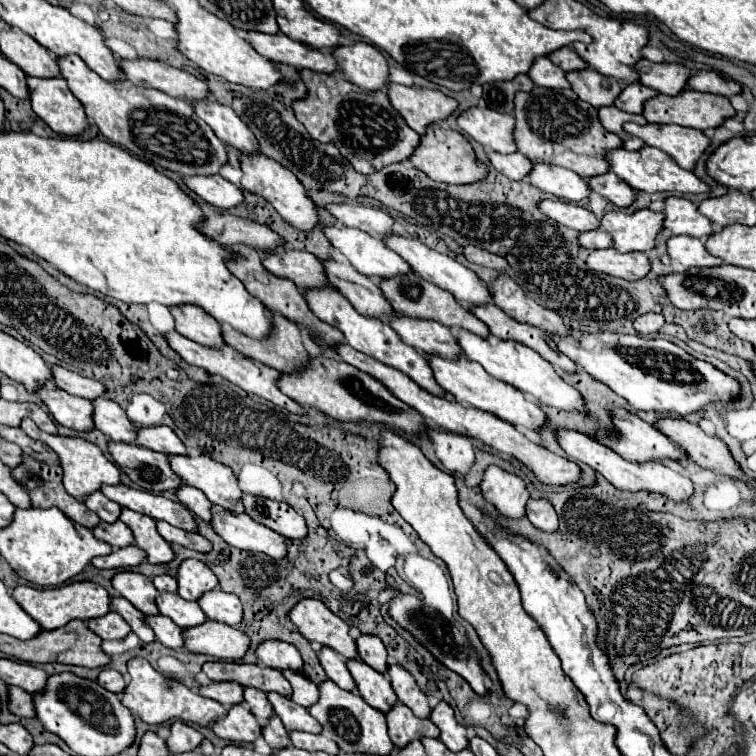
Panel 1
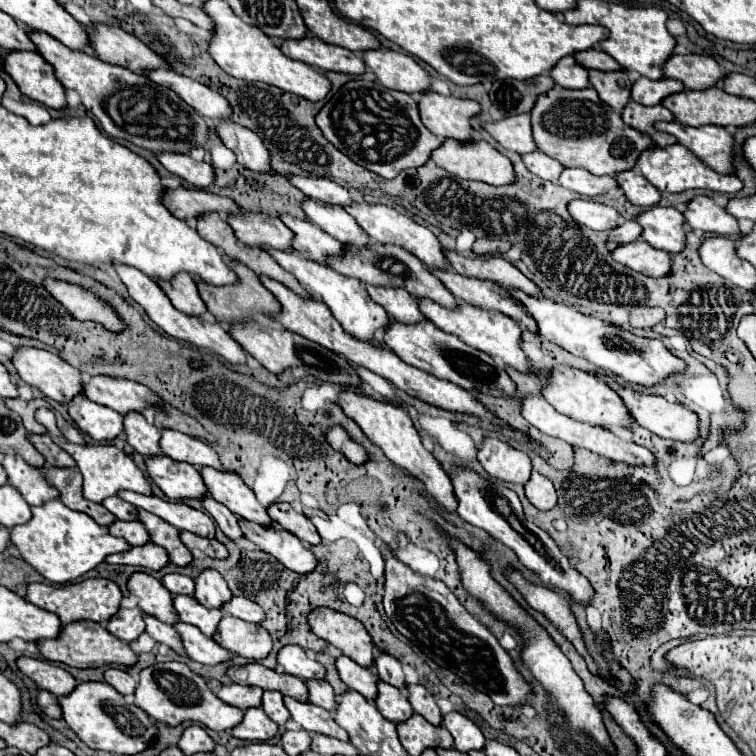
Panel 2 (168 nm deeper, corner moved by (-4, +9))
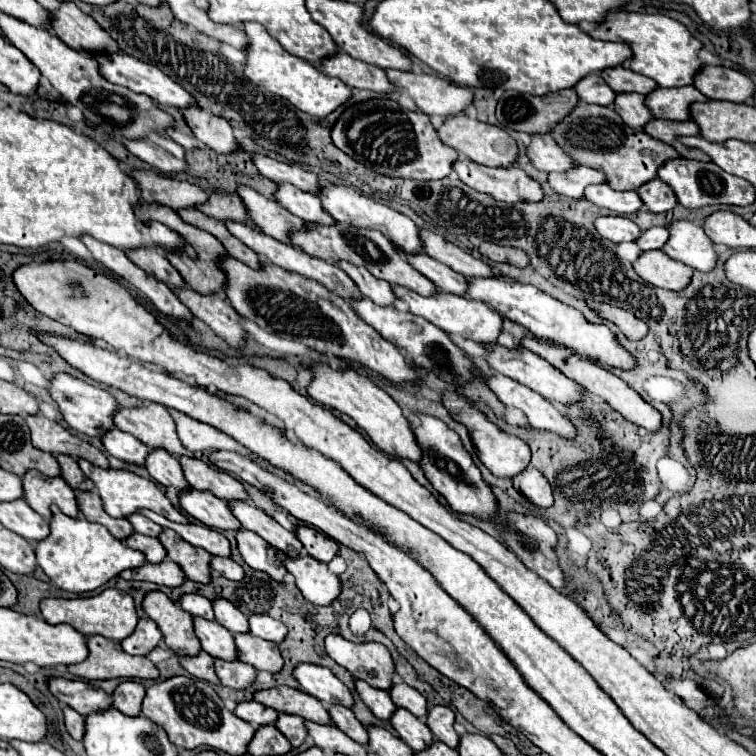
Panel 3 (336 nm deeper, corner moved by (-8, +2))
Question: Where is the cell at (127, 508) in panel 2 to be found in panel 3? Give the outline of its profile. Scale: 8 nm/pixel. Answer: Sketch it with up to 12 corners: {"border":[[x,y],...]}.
{"border":[[129,514],[133,530],[145,536],[159,536],[161,526],[141,514]]}

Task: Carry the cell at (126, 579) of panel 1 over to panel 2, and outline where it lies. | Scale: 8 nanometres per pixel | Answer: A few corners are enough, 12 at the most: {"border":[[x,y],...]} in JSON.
{"border":[[133,573],[129,593],[161,623],[179,623],[173,595],[149,573]]}

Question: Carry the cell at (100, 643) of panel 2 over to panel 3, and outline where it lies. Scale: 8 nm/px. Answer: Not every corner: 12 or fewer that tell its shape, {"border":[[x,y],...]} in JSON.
{"border":[[89,636],[89,656],[67,666],[83,680],[157,678],[145,656]]}

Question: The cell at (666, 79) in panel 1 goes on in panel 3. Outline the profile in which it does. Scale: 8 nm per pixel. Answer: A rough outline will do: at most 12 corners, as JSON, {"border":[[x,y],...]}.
{"border":[[703,66],[693,86],[711,100],[747,102],[749,76],[725,66]]}

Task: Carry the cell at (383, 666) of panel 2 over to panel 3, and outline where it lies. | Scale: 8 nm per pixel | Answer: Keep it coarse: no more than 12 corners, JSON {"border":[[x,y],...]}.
{"border":[[393,684],[389,694],[397,706],[425,718],[427,702],[413,686]]}

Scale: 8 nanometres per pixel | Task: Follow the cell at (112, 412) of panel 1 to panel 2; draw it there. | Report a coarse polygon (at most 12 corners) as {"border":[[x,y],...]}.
{"border":[[143,415],[123,419],[125,439],[143,457],[161,453],[161,433]]}

